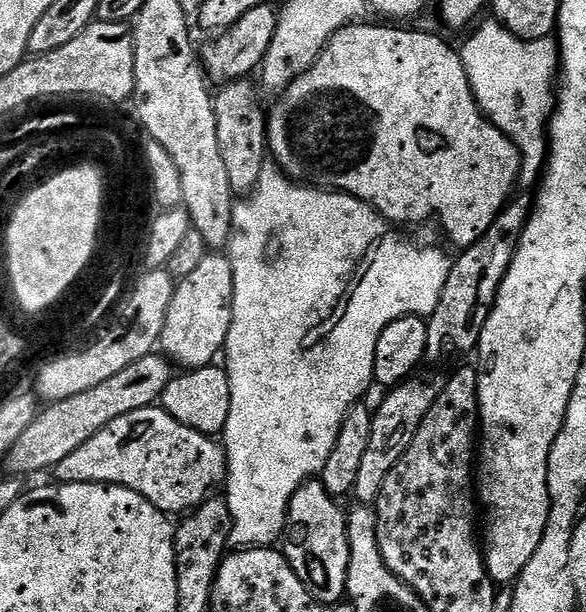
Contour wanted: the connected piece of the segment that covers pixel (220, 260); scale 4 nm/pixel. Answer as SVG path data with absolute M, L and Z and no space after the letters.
M207 254L204 262L188 278L177 281L174 297L168 306L168 318L165 319L164 330L160 341L161 351L183 369L209 367L217 355L225 349L228 330L232 322L232 302L234 301L234 279L232 278L232 262L226 254Z

